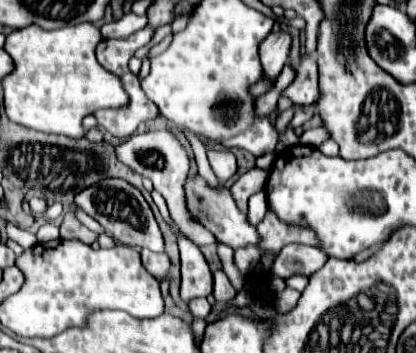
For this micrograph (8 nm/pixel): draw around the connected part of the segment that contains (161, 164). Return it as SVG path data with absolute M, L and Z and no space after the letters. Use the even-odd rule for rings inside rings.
M148 131L148 133L138 133L138 135L134 133L124 143L118 143L114 147L114 153L116 153L118 161L122 161L130 169L134 169L140 177L148 177L154 183L154 189L164 197L170 217L178 225L182 235L186 235L190 241L194 241L200 247L216 243L214 235L208 229L202 229L202 225L198 221L192 221L192 217L186 211L186 193L178 191L178 183L186 181L188 155L172 133L168 133L168 131Z

